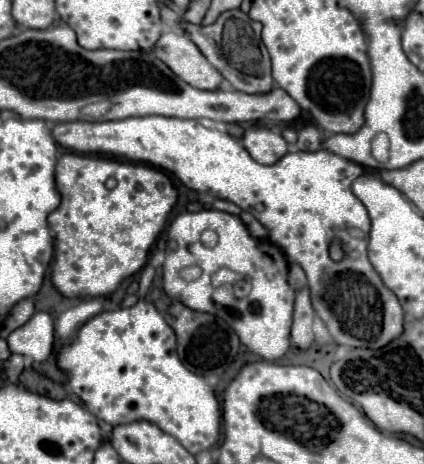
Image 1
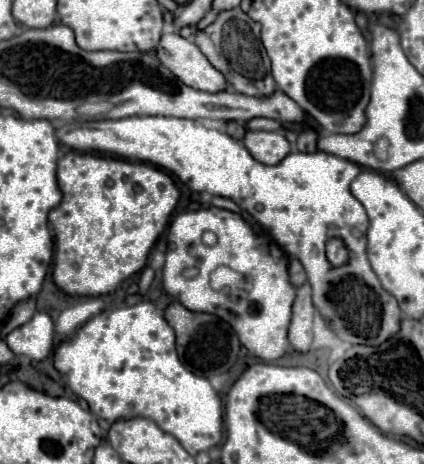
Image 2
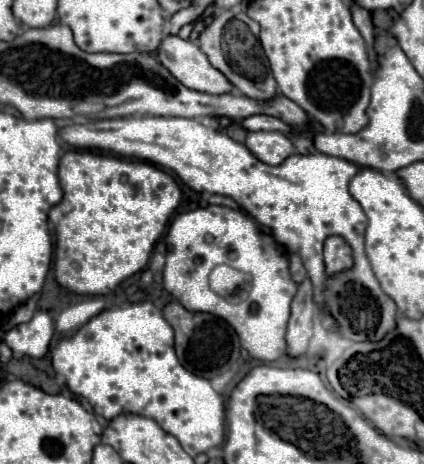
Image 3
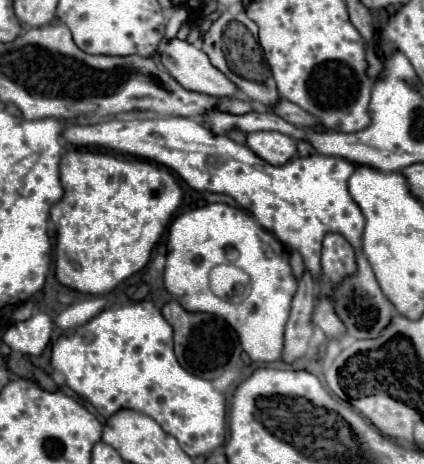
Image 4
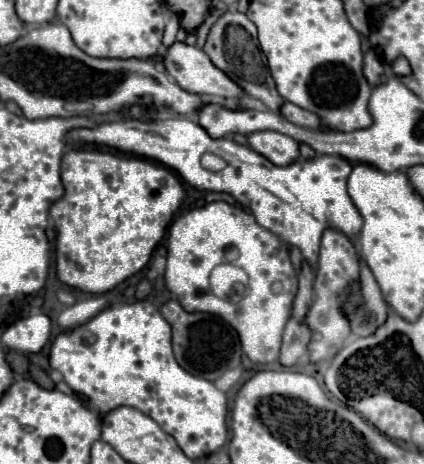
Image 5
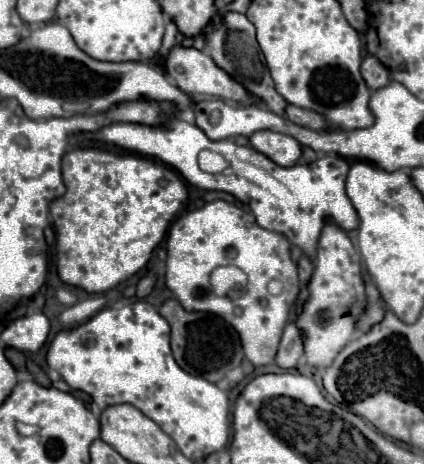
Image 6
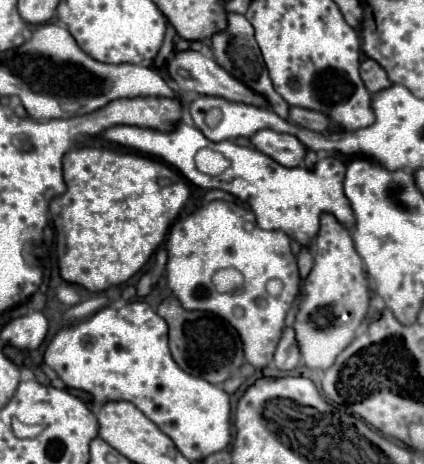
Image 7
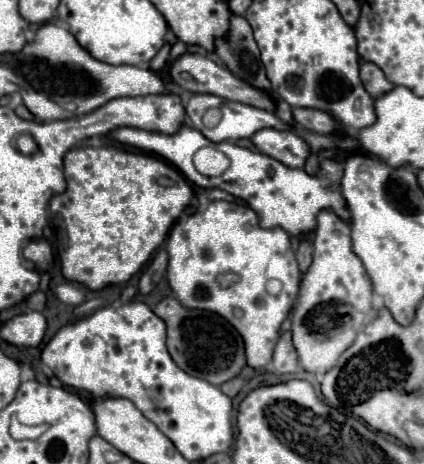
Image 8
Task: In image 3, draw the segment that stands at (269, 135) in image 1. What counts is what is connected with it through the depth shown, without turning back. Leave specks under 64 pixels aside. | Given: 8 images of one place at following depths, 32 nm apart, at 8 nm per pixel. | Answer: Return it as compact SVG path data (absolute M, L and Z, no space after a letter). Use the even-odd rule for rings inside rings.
M250 132L246 136L248 150L266 164L278 166L294 154L294 142L282 132Z

